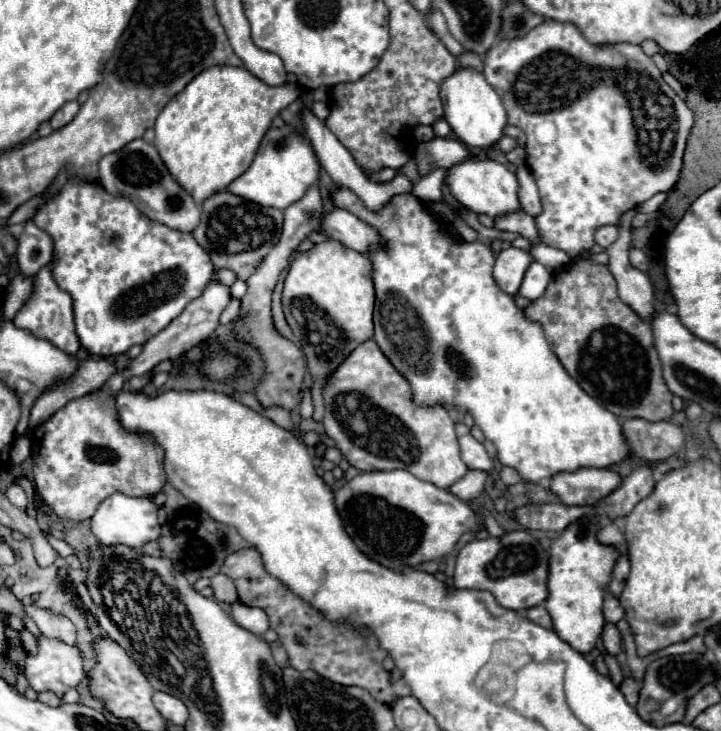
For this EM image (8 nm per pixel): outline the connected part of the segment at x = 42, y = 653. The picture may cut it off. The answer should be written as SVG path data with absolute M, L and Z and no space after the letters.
M42 637L38 641L38 655L26 657L26 677L30 687L40 691L54 691L62 697L70 687L84 679L82 655L74 645Z

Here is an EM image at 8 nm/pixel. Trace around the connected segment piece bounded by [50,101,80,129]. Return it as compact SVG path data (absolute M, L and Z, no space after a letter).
M68 101L68 103L64 103L64 105L52 115L52 119L50 119L52 129L60 129L60 127L64 127L68 121L72 121L72 117L78 113L78 109L80 109L80 103L78 103L78 101Z

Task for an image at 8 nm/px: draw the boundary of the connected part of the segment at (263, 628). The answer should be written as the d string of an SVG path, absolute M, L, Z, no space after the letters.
M234 603L234 605L230 605L230 615L240 627L252 631L254 635L264 635L268 631L268 615L258 607Z

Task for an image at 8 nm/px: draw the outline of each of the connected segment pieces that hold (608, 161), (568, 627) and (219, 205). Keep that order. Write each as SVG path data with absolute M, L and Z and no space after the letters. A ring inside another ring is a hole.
M552 19L544 21L542 25L538 25L536 29L532 29L532 33L524 35L524 37L516 37L516 41L498 41L484 57L484 77L486 81L498 91L498 95L504 101L506 113L508 113L508 123L520 127L526 133L526 165L530 167L538 191L540 191L540 201L542 201L542 213L540 217L536 217L536 227L540 229L540 241L544 245L562 249L564 253L568 253L568 257L578 257L582 251L590 251L590 247L594 245L594 233L598 227L602 225L618 225L622 213L634 209L636 205L648 201L650 197L654 197L656 193L662 191L670 191L674 187L674 183L678 181L680 169L682 169L682 155L684 155L684 147L686 147L686 139L690 135L692 129L692 111L690 107L666 85L666 81L662 79L660 69L652 63L652 59L648 55L644 55L644 51L638 45L632 43L616 43L616 45L588 45L588 41L580 35L574 33L574 45L568 45L564 37L568 37L568 33L562 29L564 23L556 23ZM554 53L558 55L568 55L578 63L576 71L570 71L572 77L560 77L564 73L554 73Z
M584 515L570 523L562 533L554 535L548 549L548 597L544 607L554 621L554 631L580 653L588 653L596 647L596 639L606 625L602 603L612 581L616 557L620 557L620 549L608 549L608 545L596 541L596 529L606 523L608 519L600 515Z
M218 191L202 203L202 221L192 231L194 239L210 255L214 269L230 269L236 273L236 279L246 281L268 251L278 243L282 233L282 211L272 207L262 207L242 197L236 197L228 191Z

